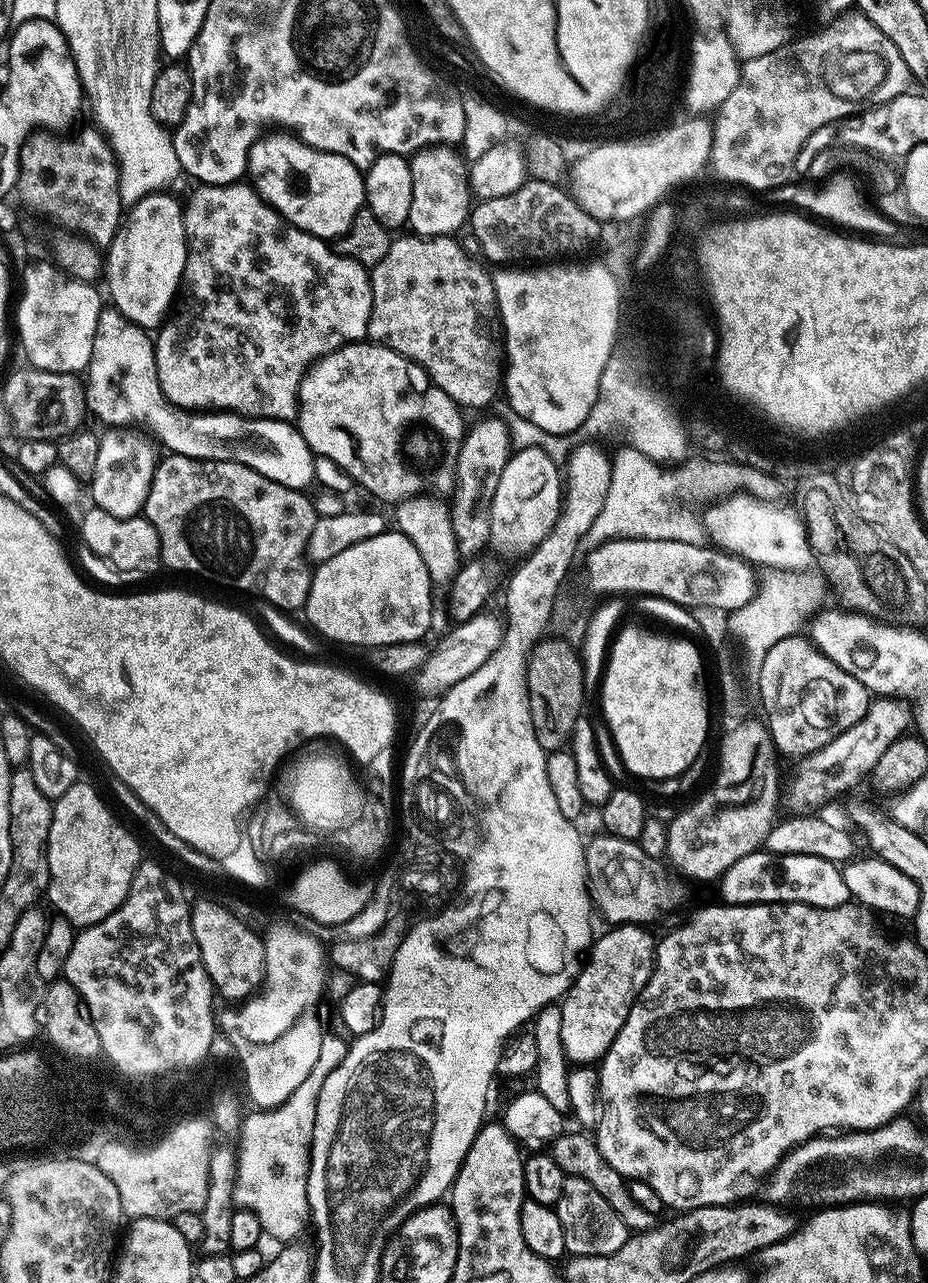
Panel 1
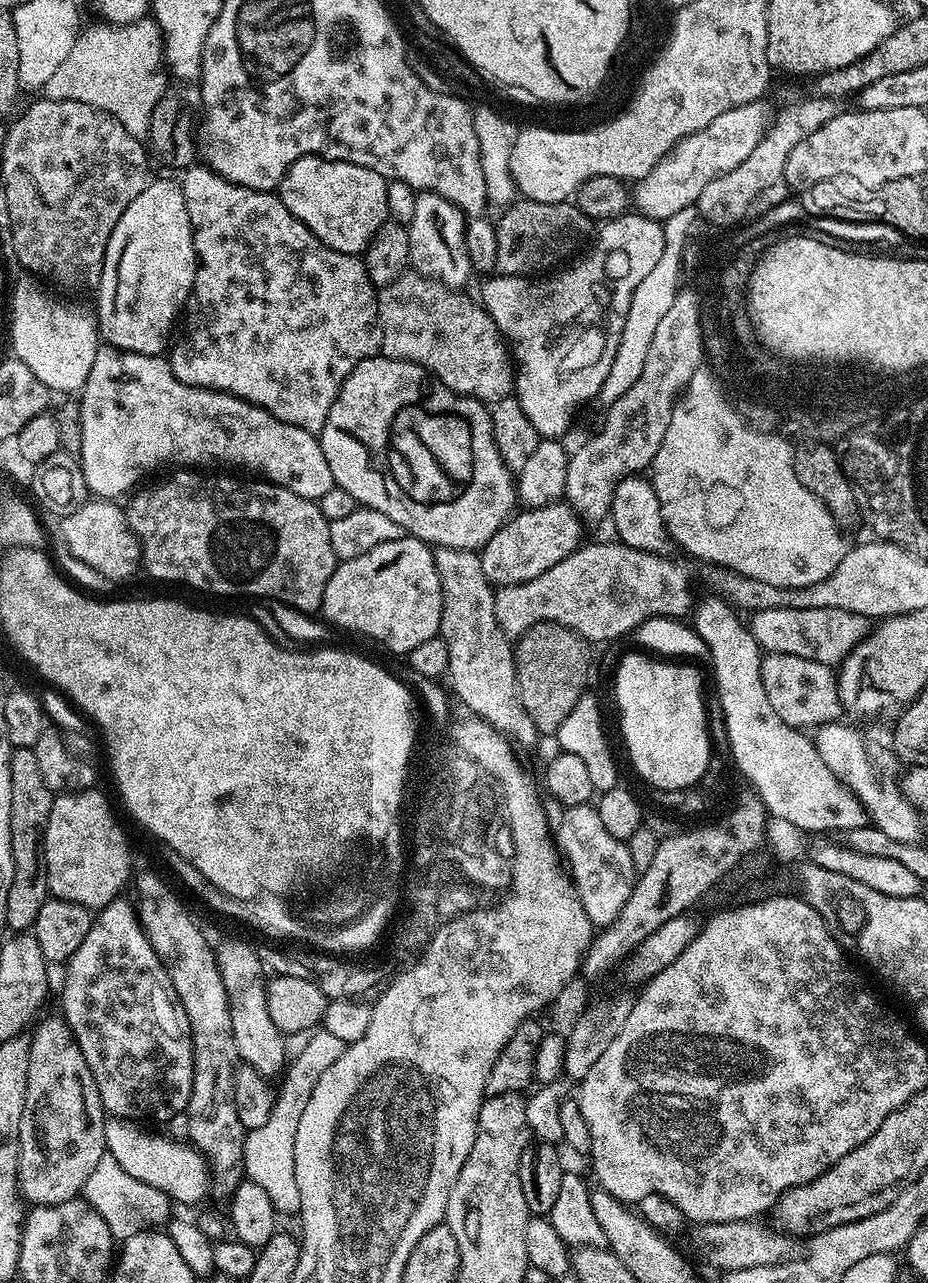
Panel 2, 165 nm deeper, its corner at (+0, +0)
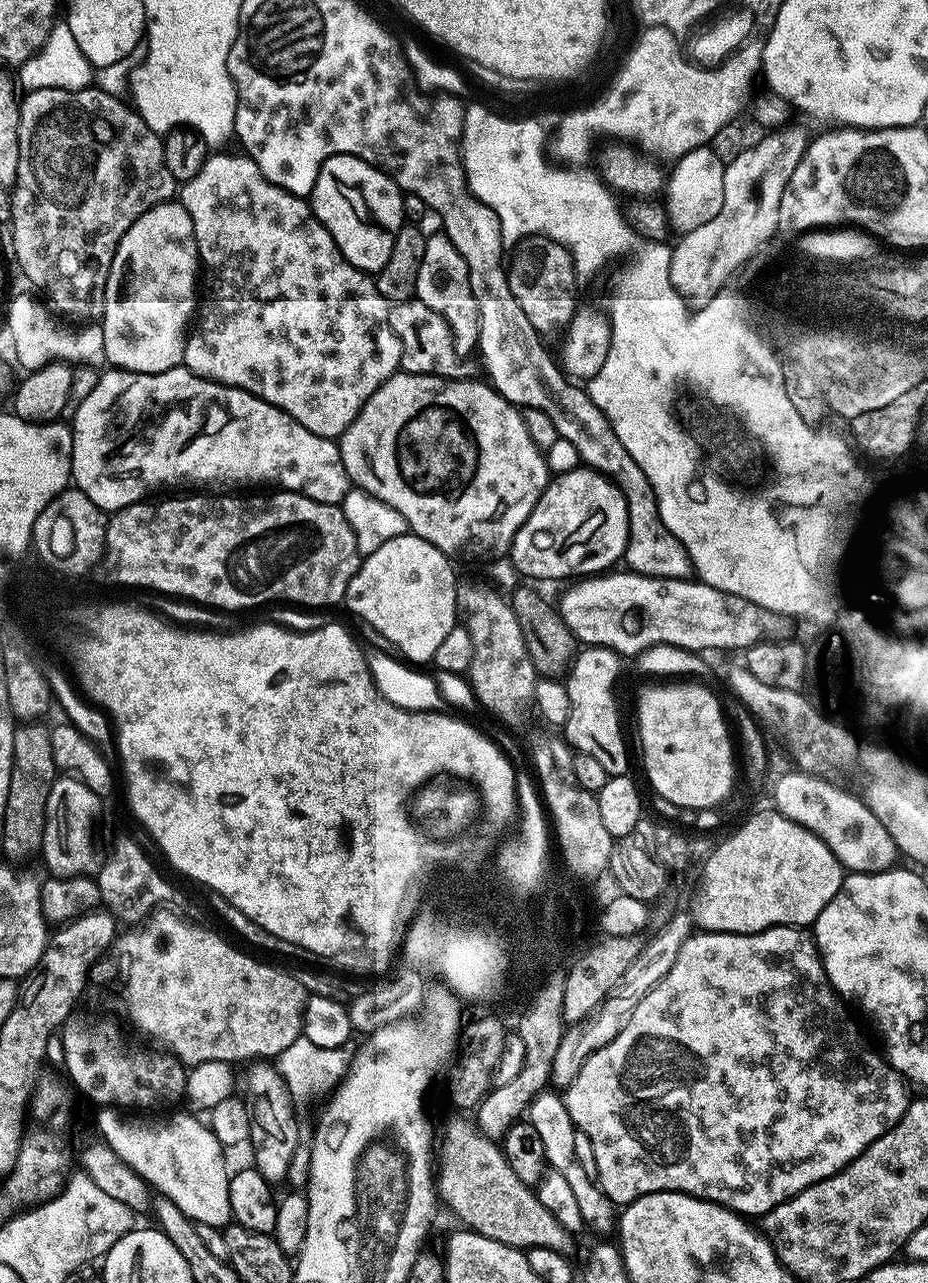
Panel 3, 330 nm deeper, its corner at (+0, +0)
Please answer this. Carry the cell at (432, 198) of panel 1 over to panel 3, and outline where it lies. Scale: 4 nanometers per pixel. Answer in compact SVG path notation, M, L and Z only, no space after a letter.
M443 234L437 236L429 235L424 241L422 250L422 262L418 266L418 278L416 279L415 299L422 301L430 310L434 310L450 326L452 331L452 341L456 346L456 351L467 356L468 353L475 353L480 343L480 319L478 318L478 302L470 290L470 274L466 270L466 262L458 250L454 250L454 242Z

